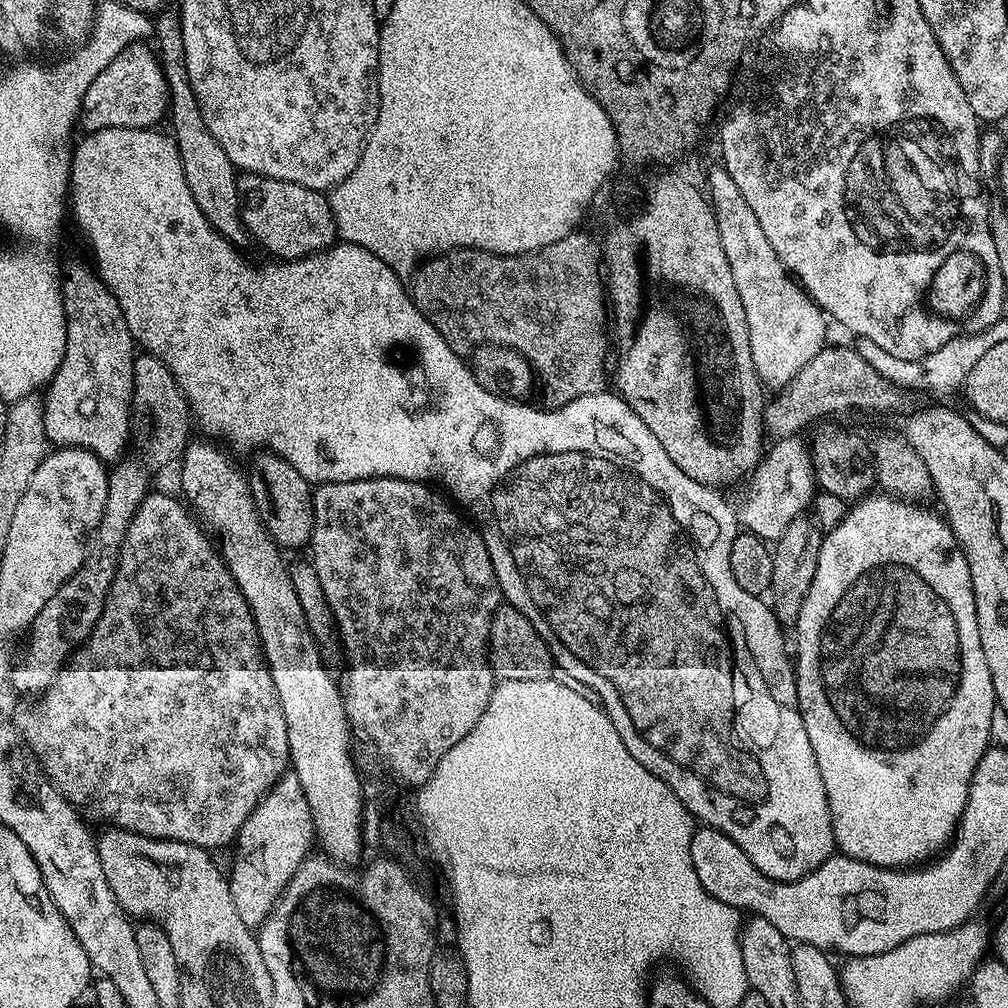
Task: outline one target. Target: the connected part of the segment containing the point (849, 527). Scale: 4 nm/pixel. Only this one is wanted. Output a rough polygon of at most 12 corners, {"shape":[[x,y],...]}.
{"shape":[[857,499],[796,632],[832,838],[953,839],[998,705],[939,511]]}

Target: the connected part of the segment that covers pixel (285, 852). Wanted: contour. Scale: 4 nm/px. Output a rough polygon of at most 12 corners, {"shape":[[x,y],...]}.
{"shape":[[288,770],[234,841],[228,885],[248,928],[264,923],[314,844]]}

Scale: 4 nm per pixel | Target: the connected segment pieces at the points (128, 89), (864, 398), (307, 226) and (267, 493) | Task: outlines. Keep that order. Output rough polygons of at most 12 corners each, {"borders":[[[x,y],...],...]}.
{"borders":[[[147,43],[124,48],[80,103],[85,133],[152,128],[168,83]],[[826,346],[764,405],[773,441],[831,412],[913,411],[855,347]],[[244,172],[240,221],[281,261],[337,243],[323,191]],[[277,452],[255,453],[256,508],[281,549],[312,539],[313,485]]]}

